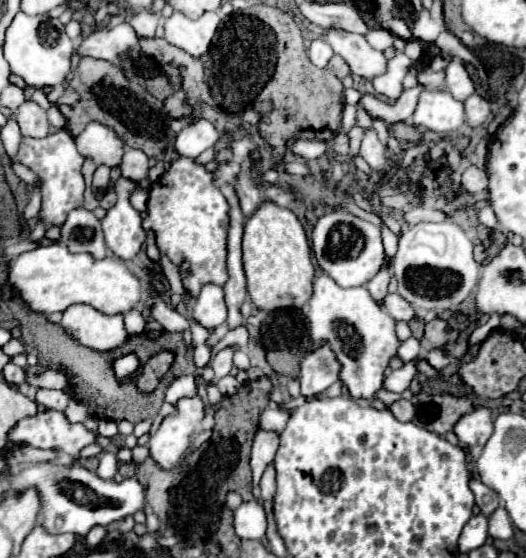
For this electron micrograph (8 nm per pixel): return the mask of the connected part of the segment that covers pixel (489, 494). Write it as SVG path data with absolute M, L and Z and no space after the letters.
M470 478L469 487L475 495L475 503L479 507L481 513L485 513L485 517L489 517L497 507L499 507L499 497L493 489L489 489L487 485L483 485L481 481Z

